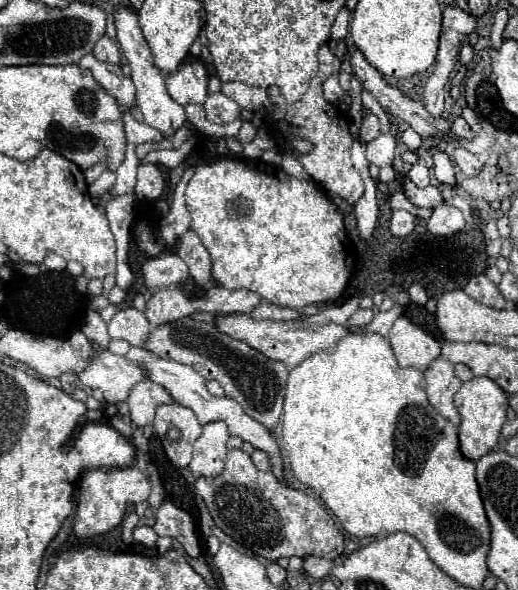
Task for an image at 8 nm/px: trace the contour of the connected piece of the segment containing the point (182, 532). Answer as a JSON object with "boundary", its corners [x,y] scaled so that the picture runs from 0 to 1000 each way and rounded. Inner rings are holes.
{"boundary":[[[322,849],[311,856],[311,863],[303,866],[303,886],[295,897],[303,907],[326,907],[342,914],[365,944],[380,947],[388,941],[373,880],[365,876],[361,866],[338,859],[334,853]]]}

